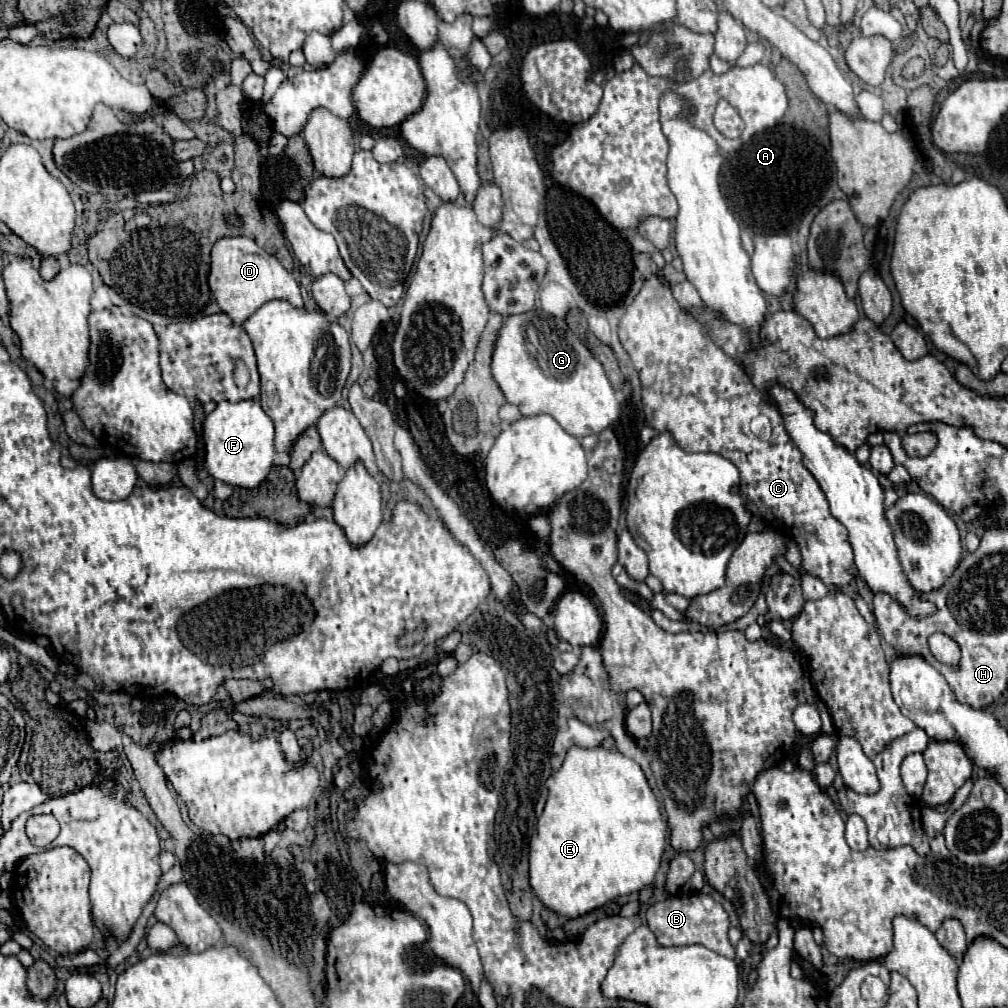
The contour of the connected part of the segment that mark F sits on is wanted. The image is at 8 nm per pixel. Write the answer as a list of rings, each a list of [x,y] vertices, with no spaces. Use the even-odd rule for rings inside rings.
[[[245,399],[239,403],[223,401],[217,403],[215,411],[205,417],[203,423],[205,439],[205,469],[217,481],[229,483],[233,487],[253,489],[269,473],[275,457],[273,447],[273,421],[261,409],[259,401]]]

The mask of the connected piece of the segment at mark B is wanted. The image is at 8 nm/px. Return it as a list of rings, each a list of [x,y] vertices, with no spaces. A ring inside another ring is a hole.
[[[705,893],[695,895],[683,895],[683,897],[667,897],[661,903],[655,903],[647,909],[647,925],[657,935],[659,945],[693,945],[693,943],[705,943],[707,949],[725,955],[729,959],[735,959],[735,947],[727,939],[729,929],[729,917],[721,903],[717,903],[713,897]]]

